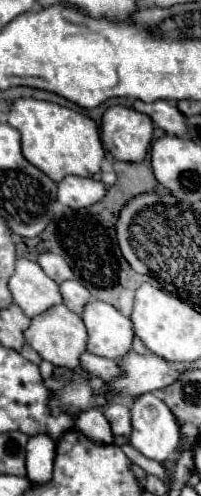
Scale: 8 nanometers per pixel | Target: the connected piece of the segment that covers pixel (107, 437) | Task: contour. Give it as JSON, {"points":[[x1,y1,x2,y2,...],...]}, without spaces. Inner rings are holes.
{"points":[[91,408,95,412,81,412,75,420,75,428,87,436,89,440,93,440,95,444,113,444,113,432,111,426,107,422,107,418,103,416,103,412,99,408]]}

